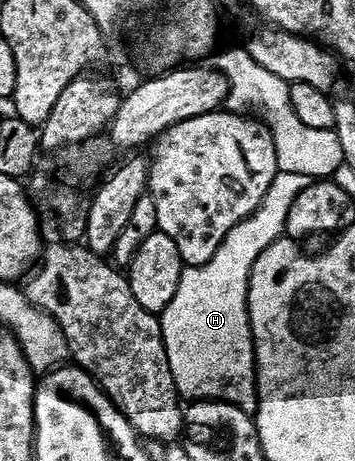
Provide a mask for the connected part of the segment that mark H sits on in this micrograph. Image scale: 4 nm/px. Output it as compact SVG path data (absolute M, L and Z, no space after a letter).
M278 171L272 178L272 186L260 198L260 206L252 210L228 234L224 234L224 242L200 266L183 267L180 282L176 286L176 294L172 294L172 302L160 314L162 321L162 337L164 350L168 354L168 366L172 370L172 382L176 382L179 397L187 401L223 400L229 404L240 406L248 413L253 413L258 406L258 382L254 367L254 339L250 329L250 312L248 310L248 286L250 285L250 267L256 258L272 242L286 231L288 209L296 199L296 194L312 183L311 177L304 174L288 174Z

